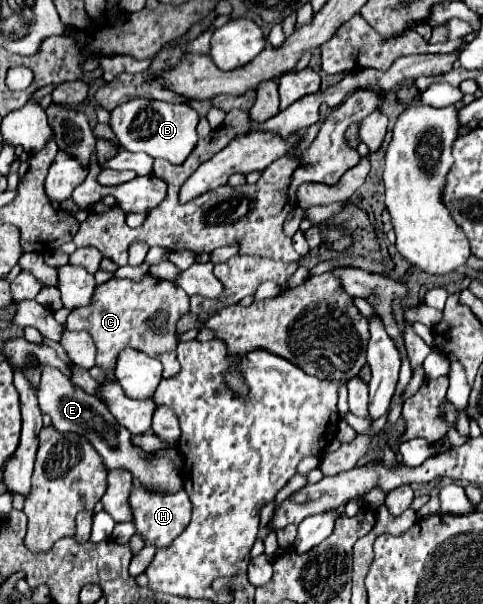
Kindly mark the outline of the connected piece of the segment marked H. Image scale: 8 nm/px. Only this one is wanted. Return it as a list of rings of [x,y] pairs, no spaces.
[[[139,485],[133,487],[131,493],[131,509],[133,509],[133,523],[137,527],[137,533],[145,537],[147,545],[155,547],[167,547],[183,533],[183,529],[189,525],[191,517],[191,501],[185,491],[179,493],[147,493]]]

